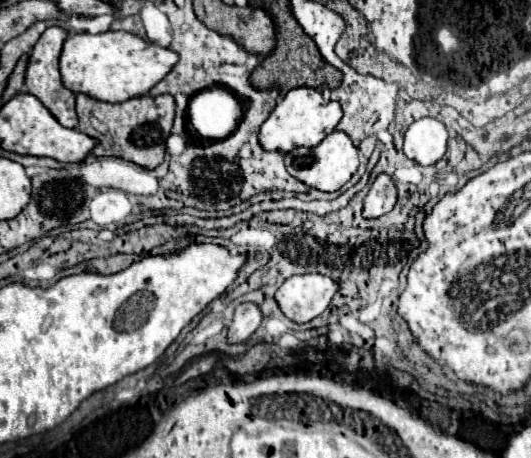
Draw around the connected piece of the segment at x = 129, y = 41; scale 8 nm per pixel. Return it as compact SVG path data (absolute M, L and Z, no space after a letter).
M105 31L97 35L79 33L65 39L59 57L59 71L63 87L75 95L83 93L97 101L123 103L133 97L147 95L179 61L179 55L143 41L127 31Z

